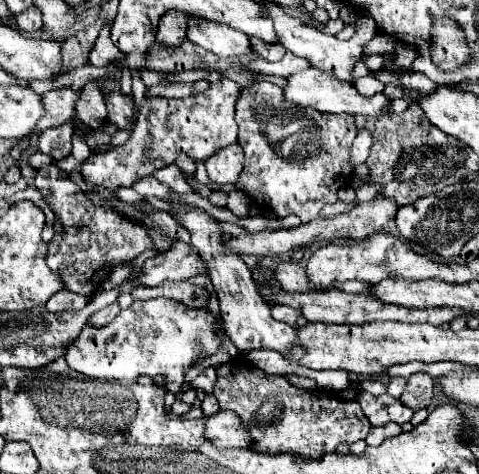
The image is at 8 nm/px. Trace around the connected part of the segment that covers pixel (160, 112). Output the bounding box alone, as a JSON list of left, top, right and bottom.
[81,73,241,191]

